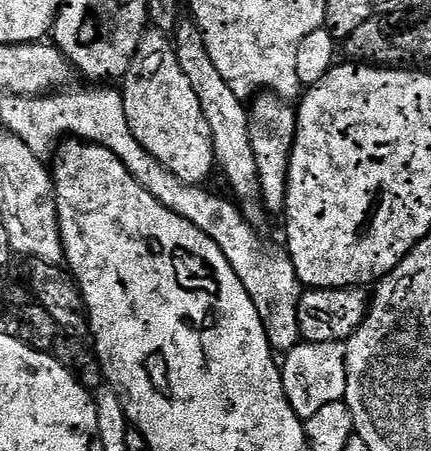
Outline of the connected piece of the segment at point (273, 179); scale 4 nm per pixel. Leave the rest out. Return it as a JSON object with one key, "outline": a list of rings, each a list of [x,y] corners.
{"outline":[[[272,94],[258,95],[252,104],[248,109],[249,137],[261,179],[261,199],[264,207],[270,213],[280,213],[285,207],[285,191],[289,181],[289,159],[297,137],[297,113],[290,101]]]}

